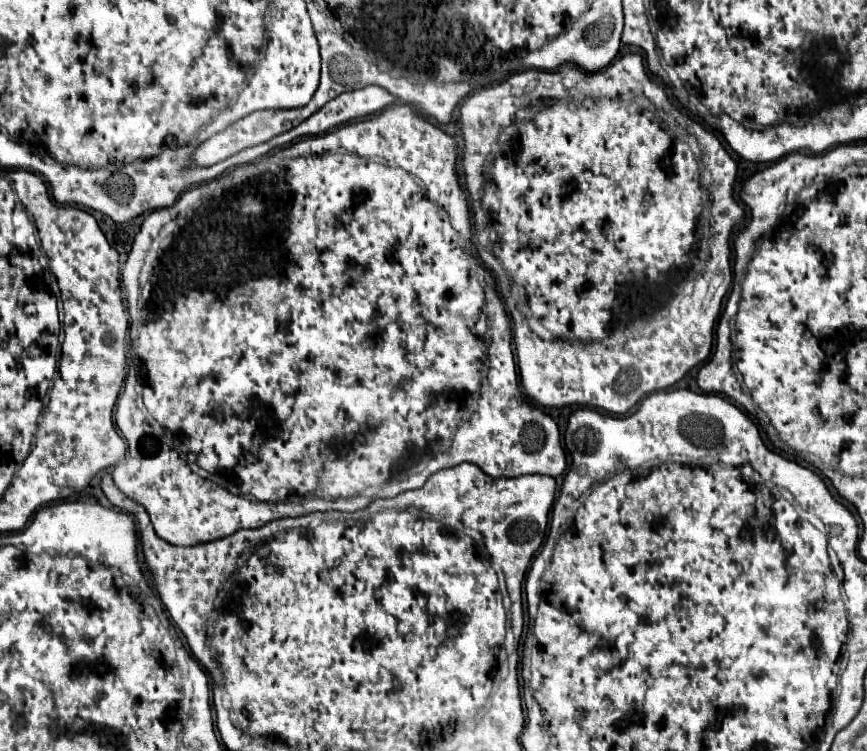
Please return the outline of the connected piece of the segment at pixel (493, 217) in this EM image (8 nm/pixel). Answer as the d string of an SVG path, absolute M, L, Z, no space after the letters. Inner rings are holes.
M625 54L623 58L615 60L607 68L603 68L599 72L591 72L591 74L579 70L571 63L560 67L563 67L563 70L559 68L557 72L528 69L511 75L509 80L505 80L505 82L480 86L473 91L475 94L471 93L471 96L468 95L464 98L464 101L454 110L452 119L453 124L460 127L464 142L459 164L463 167L465 190L468 192L468 199L473 203L473 212L475 212L473 222L477 222L475 236L477 236L479 258L481 258L483 266L493 274L495 284L497 284L499 292L503 294L505 306L507 306L511 322L513 322L513 340L515 340L517 358L519 358L519 374L521 374L523 394L533 404L545 406L545 408L563 408L563 406L577 404L577 406L599 408L599 410L621 416L621 414L627 414L631 408L635 408L635 404L639 404L643 396L647 396L649 392L665 390L665 388L673 386L691 368L695 368L697 364L703 364L711 356L713 332L715 332L715 324L721 314L721 302L729 290L729 284L725 284L723 290L719 290L719 292L709 290L701 296L697 292L701 290L701 286L705 288L705 282L699 280L699 278L703 278L703 272L733 272L731 270L731 236L733 236L733 230L745 222L745 208L733 198L733 186L737 180L737 162L725 150L725 146L721 144L721 140L717 138L715 132L711 132L701 122L683 114L677 106L671 104L665 88L661 88L649 76L645 78L647 70L645 70L641 54ZM495 142L497 142L495 154L501 154L499 156L501 158L499 174L495 174L495 164L491 164L491 152L489 152L489 148L493 148ZM707 191L711 192L711 196L713 196L713 208L709 210L711 218L713 218L713 224L711 224L713 236L711 236L711 240L701 240L701 238L695 240L695 226L699 220L697 216L701 216L701 212L705 210L705 206L709 202ZM622 286L627 292L623 293L624 300L621 302L620 290ZM609 296L611 296L611 300L615 300L615 296L617 296L617 304L613 310L609 306ZM601 332L606 337L602 340L596 340L596 336L601 336Z

